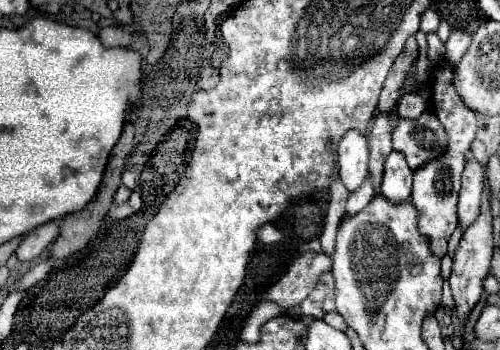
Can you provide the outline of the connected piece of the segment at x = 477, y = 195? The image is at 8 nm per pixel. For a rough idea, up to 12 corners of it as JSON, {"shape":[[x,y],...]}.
{"shape":[[474,158],[462,172],[462,232],[480,216],[484,168]]}

